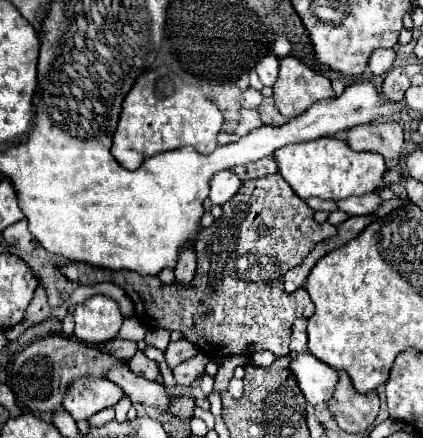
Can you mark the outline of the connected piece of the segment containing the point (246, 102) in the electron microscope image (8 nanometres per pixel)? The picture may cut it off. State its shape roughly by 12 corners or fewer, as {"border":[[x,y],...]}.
{"border":[[245,89],[241,105],[257,109],[263,95],[255,89]]}

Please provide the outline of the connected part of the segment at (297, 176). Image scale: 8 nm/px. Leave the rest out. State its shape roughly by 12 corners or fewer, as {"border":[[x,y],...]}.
{"border":[[319,137],[285,145],[279,173],[301,199],[375,193],[379,153]]}

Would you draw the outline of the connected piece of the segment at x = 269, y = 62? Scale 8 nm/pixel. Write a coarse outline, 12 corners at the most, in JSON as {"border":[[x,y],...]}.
{"border":[[267,55],[257,63],[263,85],[271,87],[279,73],[279,59]]}

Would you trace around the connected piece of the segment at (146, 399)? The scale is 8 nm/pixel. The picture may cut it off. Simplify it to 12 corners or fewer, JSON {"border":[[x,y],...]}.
{"border":[[125,365],[109,369],[133,403],[169,409],[169,395],[157,381],[135,375]]}

